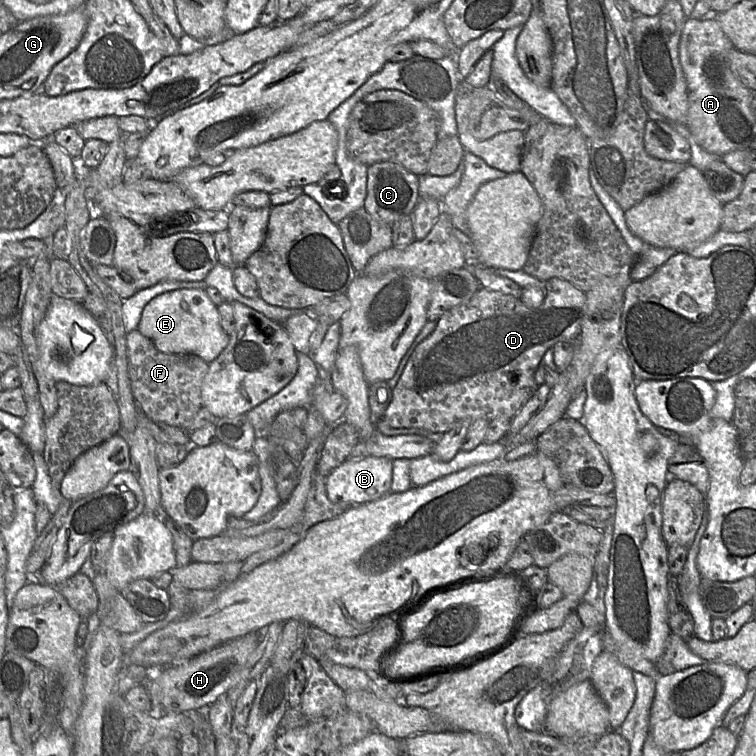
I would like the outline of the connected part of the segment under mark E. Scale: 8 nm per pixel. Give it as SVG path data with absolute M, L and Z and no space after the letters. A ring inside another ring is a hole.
M178 289L153 298L143 309L138 331L165 353L193 354L207 364L216 359L229 343L215 305L203 289Z

